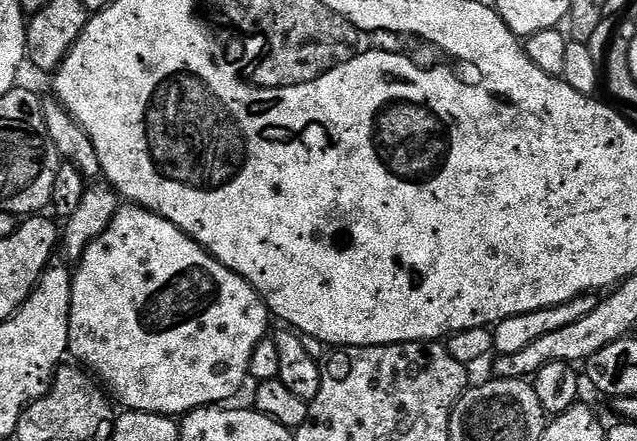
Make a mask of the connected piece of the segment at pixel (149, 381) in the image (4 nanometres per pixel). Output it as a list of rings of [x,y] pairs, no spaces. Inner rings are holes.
[[[120,205],[111,223],[105,228],[105,232],[100,238],[91,242],[89,248],[85,248],[85,252],[77,260],[76,266],[79,267],[74,267],[71,276],[71,311],[69,312],[67,349],[70,357],[76,358],[76,360],[74,359],[76,363],[84,362],[84,364],[79,364],[86,367],[106,387],[110,397],[116,403],[124,402],[122,405],[129,410],[182,416],[188,414],[190,410],[196,410],[202,406],[230,403],[227,401],[242,388],[243,381],[248,381],[249,356],[253,356],[253,348],[257,348],[259,341],[268,337],[269,334],[267,306],[263,303],[263,297],[250,284],[229,268],[222,266],[209,251],[203,249],[185,232],[181,232],[181,228],[177,228],[169,220],[157,216],[151,210],[144,210],[142,206]]]

